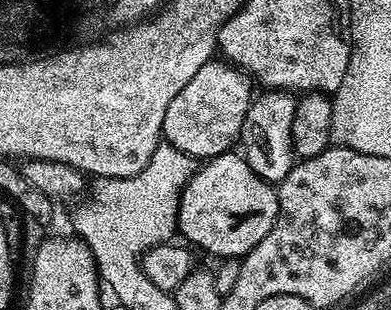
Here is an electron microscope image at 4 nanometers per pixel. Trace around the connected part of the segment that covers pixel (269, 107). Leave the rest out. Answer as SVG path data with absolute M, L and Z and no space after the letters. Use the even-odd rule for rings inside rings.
M267 89L259 94L252 98L249 113L245 113L245 125L241 125L238 146L249 169L253 169L257 177L261 177L266 183L278 185L297 162L297 156L291 144L293 113L297 99L289 91Z

